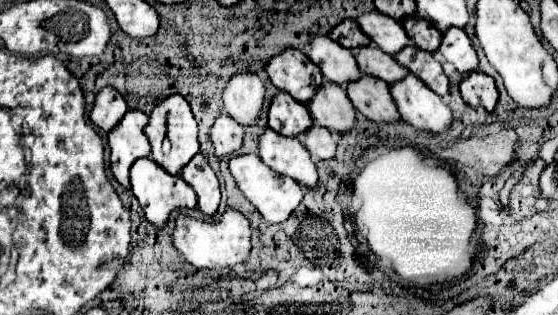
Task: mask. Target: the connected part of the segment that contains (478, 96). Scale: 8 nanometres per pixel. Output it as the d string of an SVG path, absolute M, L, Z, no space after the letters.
M470 72L462 82L460 82L460 94L466 104L470 106L482 106L488 112L494 110L498 102L498 92L494 78L490 78L484 72Z

